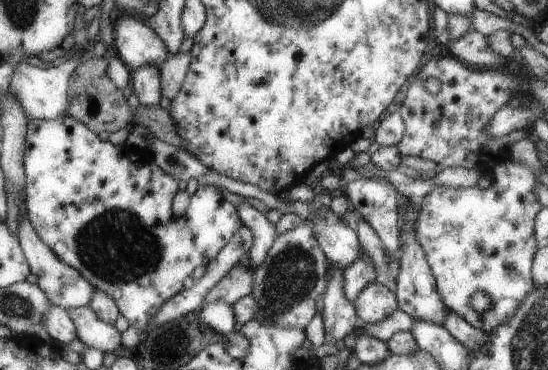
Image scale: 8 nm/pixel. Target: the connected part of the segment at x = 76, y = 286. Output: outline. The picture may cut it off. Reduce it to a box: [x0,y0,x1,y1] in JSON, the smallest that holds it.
[17,204,95,308]

